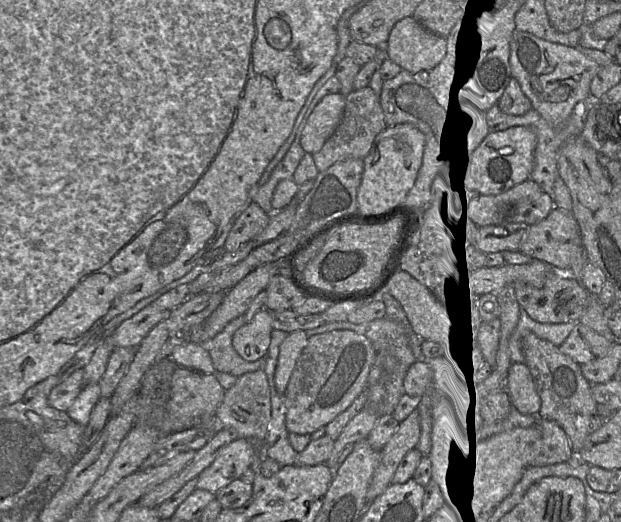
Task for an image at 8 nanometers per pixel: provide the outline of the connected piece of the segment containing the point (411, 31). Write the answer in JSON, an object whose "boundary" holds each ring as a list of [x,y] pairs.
{"boundary":[[[412,16],[395,24],[385,44],[388,60],[410,74],[428,73],[445,54],[445,37],[425,29]]]}

